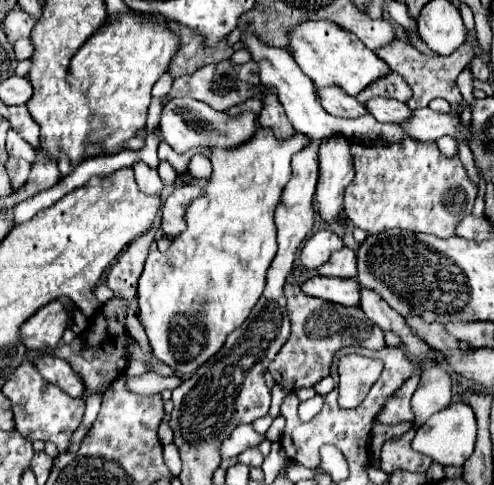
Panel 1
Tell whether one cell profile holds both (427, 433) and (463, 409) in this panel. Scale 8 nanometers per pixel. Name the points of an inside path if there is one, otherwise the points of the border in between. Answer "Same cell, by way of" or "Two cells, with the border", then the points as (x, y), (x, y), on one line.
Same cell, by way of (429, 434)

